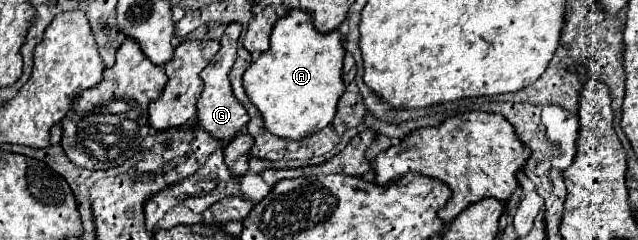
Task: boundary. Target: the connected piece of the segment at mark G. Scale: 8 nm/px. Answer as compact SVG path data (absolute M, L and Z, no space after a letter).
M233 23L227 25L223 37L221 37L221 49L219 53L213 57L213 61L207 65L205 71L201 71L201 79L203 79L203 93L197 101L197 119L199 119L199 127L205 129L211 137L215 137L217 141L231 141L237 133L241 133L241 129L247 125L249 115L243 109L243 105L233 97L231 91L231 83L229 83L229 71L235 63L235 55L237 55L237 39L241 35L241 23Z

